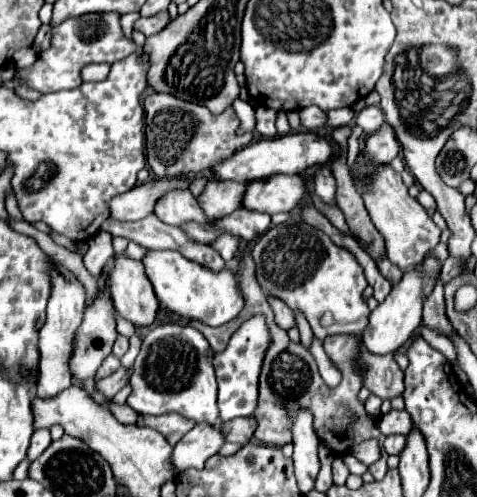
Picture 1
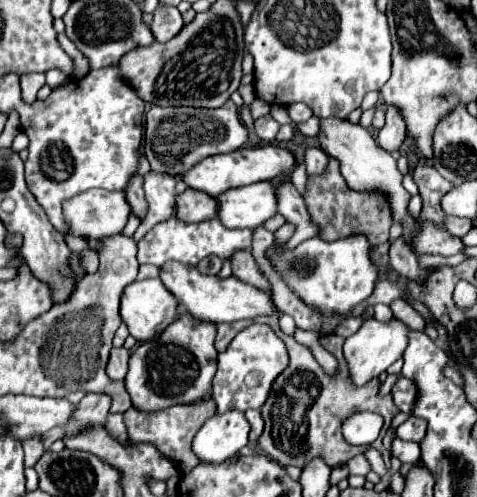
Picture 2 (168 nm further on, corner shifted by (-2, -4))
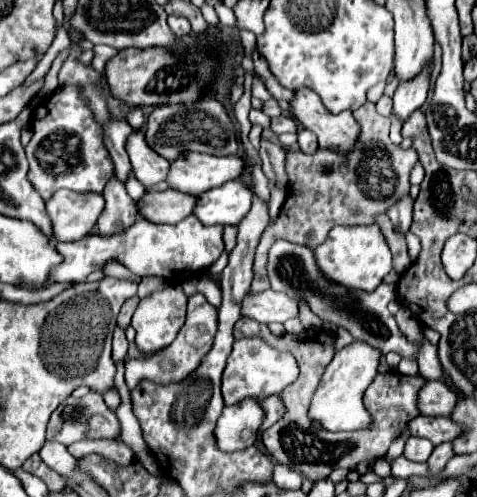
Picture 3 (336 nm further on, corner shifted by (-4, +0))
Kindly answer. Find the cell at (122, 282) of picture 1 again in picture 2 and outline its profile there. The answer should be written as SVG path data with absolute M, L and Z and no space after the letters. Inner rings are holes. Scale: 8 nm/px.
M161 279L133 281L121 297L121 319L137 341L153 339L177 317L177 303Z

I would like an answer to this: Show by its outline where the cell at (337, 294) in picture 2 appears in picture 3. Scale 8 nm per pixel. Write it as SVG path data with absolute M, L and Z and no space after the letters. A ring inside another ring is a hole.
M375 223L359 227L335 227L335 231L329 233L327 241L315 249L315 259L319 263L319 269L331 281L365 291L373 291L391 271L391 251L383 233L379 231L379 225Z

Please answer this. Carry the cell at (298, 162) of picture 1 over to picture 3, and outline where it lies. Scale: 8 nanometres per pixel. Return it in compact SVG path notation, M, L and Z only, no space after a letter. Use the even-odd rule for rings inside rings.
M187 153L175 161L171 161L167 183L169 189L201 195L213 187L223 185L225 181L237 179L247 163L235 155L215 157L203 153Z

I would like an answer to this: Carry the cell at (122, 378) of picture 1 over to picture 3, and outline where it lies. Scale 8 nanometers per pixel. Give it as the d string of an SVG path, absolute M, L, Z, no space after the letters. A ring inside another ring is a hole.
M89 391L81 399L75 399L75 397L65 399L55 409L55 413L51 415L49 425L47 425L47 439L59 441L63 445L71 445L71 443L81 441L81 439L119 439L119 435L121 435L121 425L119 425L115 411L111 411L105 405L103 397L95 391Z

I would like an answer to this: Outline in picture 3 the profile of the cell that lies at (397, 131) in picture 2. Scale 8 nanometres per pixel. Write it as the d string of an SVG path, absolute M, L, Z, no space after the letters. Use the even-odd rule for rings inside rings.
M433 59L429 65L423 67L419 75L415 75L409 81L401 81L395 95L393 95L393 113L405 121L417 107L421 107L429 93L429 79L431 79Z

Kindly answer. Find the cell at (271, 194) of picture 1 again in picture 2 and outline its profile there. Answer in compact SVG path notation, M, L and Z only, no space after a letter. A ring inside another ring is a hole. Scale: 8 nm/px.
M253 183L249 187L237 187L221 193L219 221L229 229L259 227L273 215L277 215L277 191L273 183Z

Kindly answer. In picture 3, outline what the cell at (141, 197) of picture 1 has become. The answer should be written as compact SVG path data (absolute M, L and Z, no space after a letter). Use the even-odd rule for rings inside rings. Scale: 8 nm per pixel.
M59 189L45 201L45 211L51 219L51 239L75 241L91 233L103 211L103 197L95 193Z

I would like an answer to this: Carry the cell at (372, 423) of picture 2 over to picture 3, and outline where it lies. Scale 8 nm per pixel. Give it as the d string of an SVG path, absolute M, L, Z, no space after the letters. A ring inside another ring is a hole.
M353 341L345 349L337 351L333 361L327 365L321 383L311 399L309 405L309 419L319 423L327 431L357 431L359 427L369 427L371 417L367 415L367 409L363 407L363 393L369 387L369 383L377 375L381 353L373 347L367 347L367 343Z

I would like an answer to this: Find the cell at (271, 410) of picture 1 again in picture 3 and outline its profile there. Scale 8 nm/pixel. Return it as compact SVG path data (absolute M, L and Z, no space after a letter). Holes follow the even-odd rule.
M239 319L239 323L235 323L233 335L235 335L235 339L259 337L275 349L289 351L297 359L301 373L299 373L297 381L291 383L291 387L287 387L283 391L283 401L285 401L287 411L273 427L269 427L261 433L261 439L263 439L265 449L277 463L303 473L311 481L329 477L329 473L337 467L355 469L363 461L373 461L373 459L385 457L391 441L399 435L409 435L407 423L419 415L417 395L427 381L421 375L409 377L409 375L399 375L397 371L387 371L387 373L379 373L363 395L365 409L369 411L369 415L373 419L371 427L361 429L361 431L351 431L351 433L329 433L323 427L319 427L317 423L311 423L311 427L309 427L307 407L311 403L311 395L315 393L315 389L321 381L327 361L333 359L333 339L335 339L333 333L323 331L323 329L309 329L309 331L303 331L301 335L287 333L287 335L275 337L267 329L267 325L257 323L253 319Z

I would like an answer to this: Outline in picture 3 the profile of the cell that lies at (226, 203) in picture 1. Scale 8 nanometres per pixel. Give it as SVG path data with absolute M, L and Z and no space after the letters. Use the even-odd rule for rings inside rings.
M163 191L163 193L143 193L137 201L139 217L151 223L179 223L187 215L191 215L191 207L195 205L195 197L179 191Z

